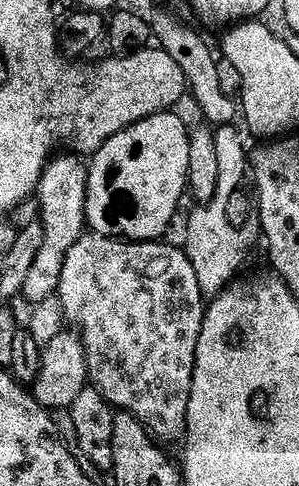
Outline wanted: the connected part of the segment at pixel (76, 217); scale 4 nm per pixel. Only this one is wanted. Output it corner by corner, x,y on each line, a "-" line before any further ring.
59,154
51,158
42,171
42,179
38,183
36,200
38,199
39,205
42,206
40,220
44,229
44,245
41,246
40,253
37,254
36,261
29,270
21,291
21,298
27,299
30,305
55,297
60,285
60,273
64,273
64,257
68,257
68,249
76,245
76,241
82,238
88,227
86,194
90,172
87,164
77,154
69,154

